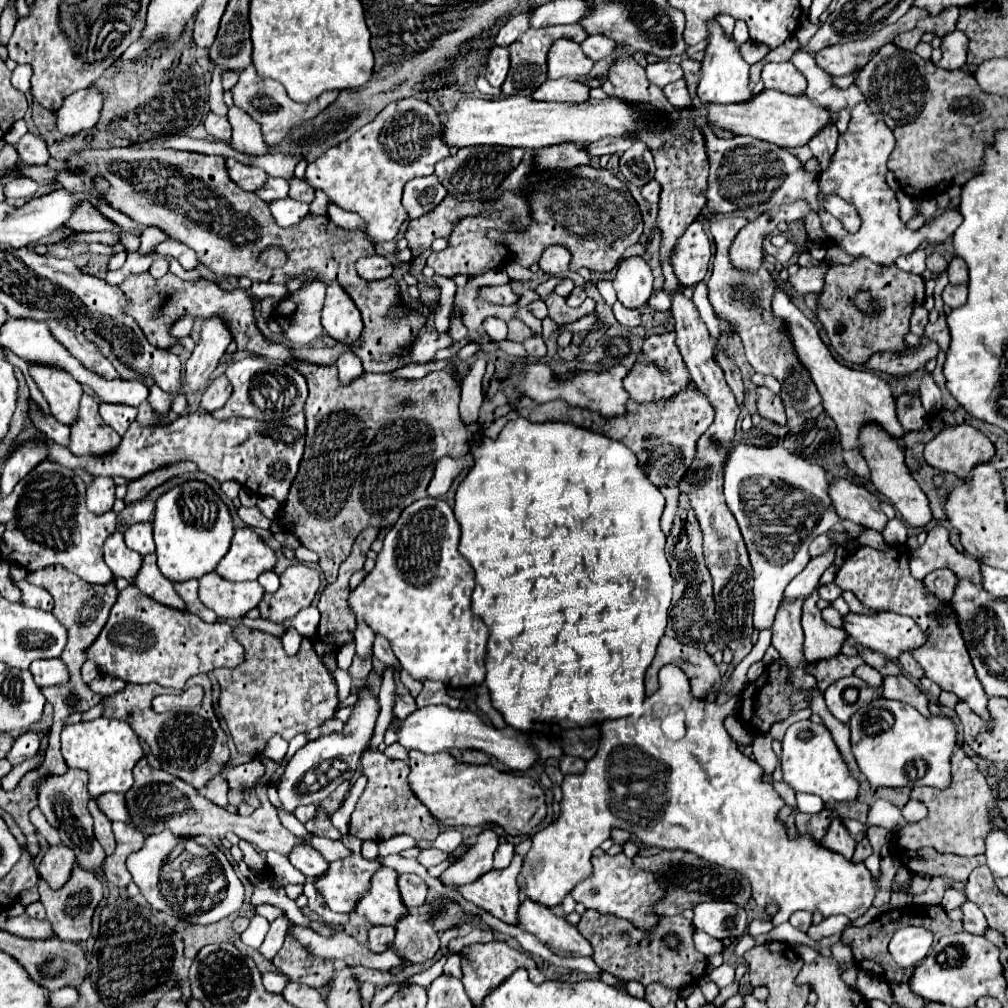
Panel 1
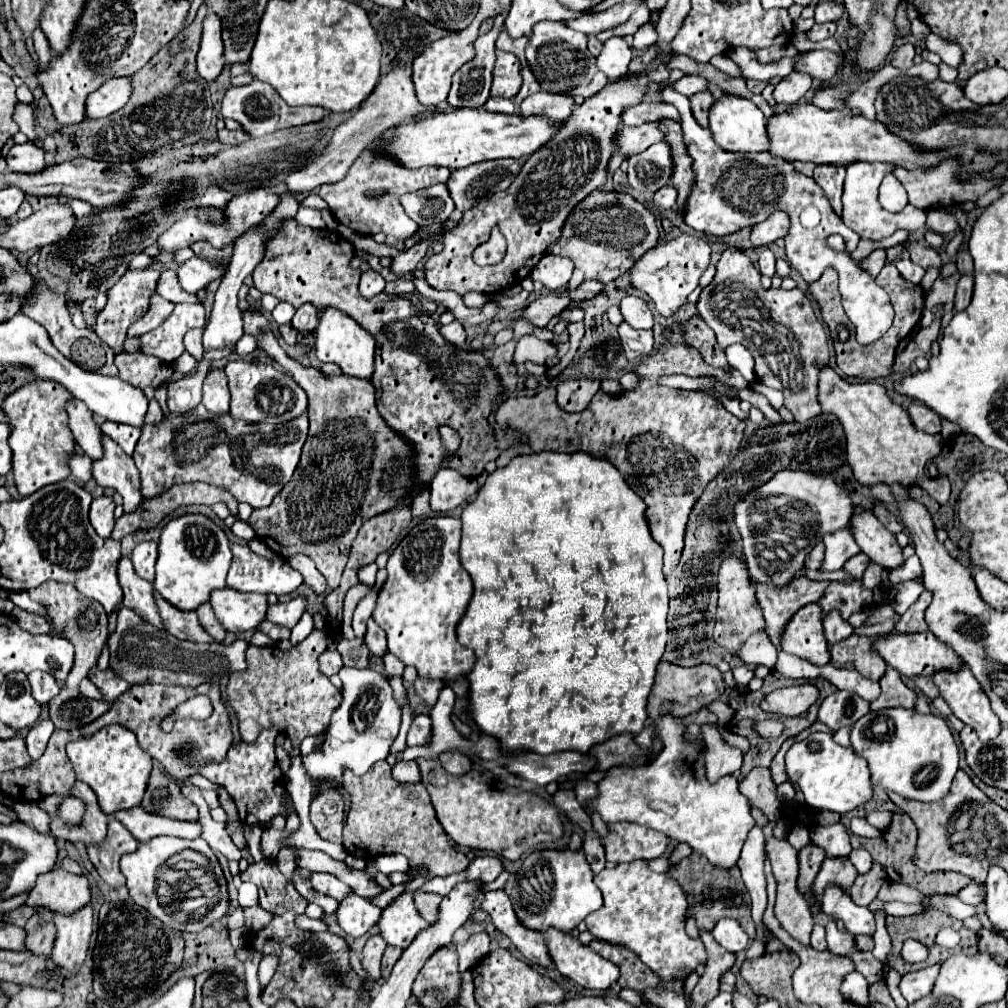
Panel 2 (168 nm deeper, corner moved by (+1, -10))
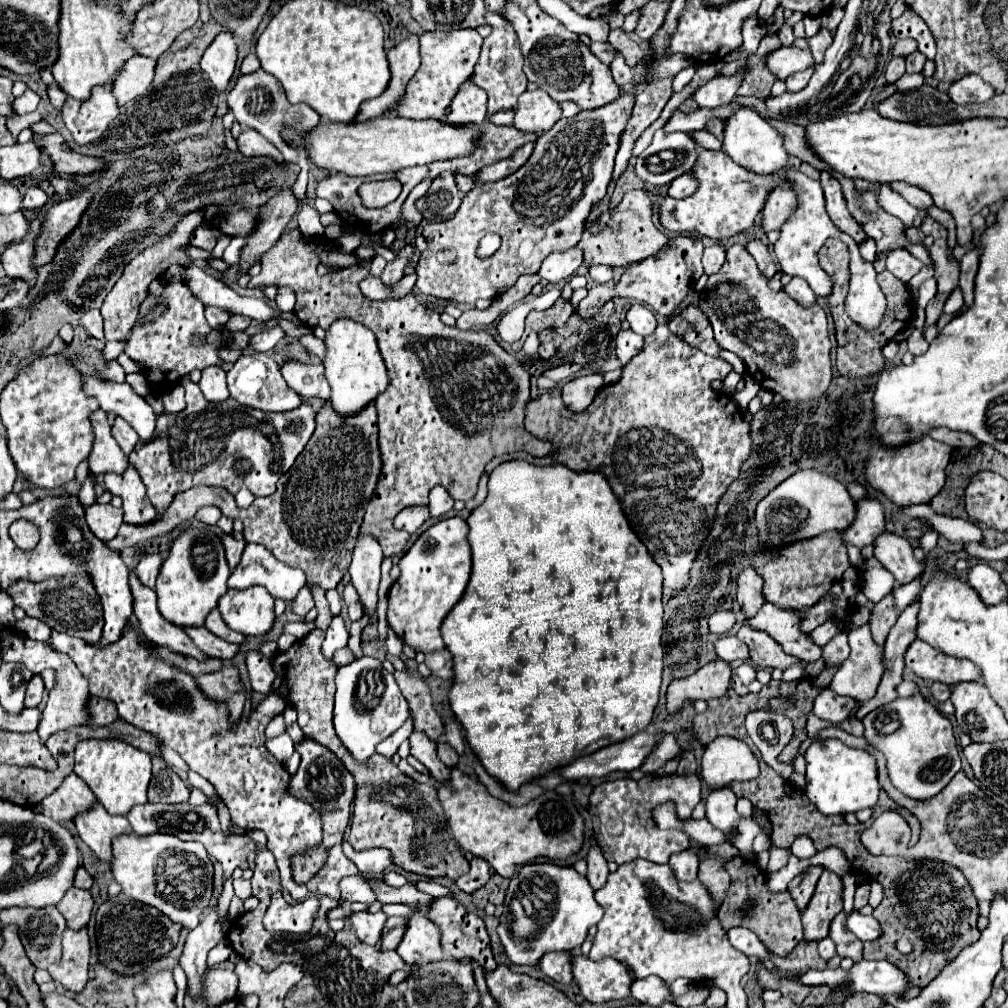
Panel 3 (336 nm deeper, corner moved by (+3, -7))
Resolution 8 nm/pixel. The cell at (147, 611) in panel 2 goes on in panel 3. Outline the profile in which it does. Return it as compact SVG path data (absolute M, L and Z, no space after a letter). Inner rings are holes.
M129 572L129 588L133 592L133 614L139 620L141 632L155 644L167 646L173 652L187 654L193 658L205 658L205 654L191 642L191 638L181 632L175 624L169 624L161 612L157 612L157 596L155 590L149 590L141 580L137 580L135 572Z

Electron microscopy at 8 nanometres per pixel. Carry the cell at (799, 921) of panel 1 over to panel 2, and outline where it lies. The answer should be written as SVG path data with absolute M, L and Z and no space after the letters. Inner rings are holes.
M815 925L813 933L811 933L811 947L817 951L827 951L827 941L825 941L825 927L823 925Z

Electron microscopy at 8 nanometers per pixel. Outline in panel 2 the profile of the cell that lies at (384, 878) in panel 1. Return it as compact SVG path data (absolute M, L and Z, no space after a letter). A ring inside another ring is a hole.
M411 893L399 895L389 907L385 907L383 915L377 923L377 929L383 935L383 939L389 945L395 945L401 949L407 949L413 943L413 939L417 937L417 933L427 927L429 925L415 909Z

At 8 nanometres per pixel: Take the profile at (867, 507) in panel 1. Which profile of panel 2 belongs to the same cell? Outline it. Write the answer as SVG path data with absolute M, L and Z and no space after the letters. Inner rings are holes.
M863 511L853 515L851 519L855 541L859 543L861 551L877 565L885 569L899 569L905 563L903 549L897 543L897 537L889 533L873 513Z

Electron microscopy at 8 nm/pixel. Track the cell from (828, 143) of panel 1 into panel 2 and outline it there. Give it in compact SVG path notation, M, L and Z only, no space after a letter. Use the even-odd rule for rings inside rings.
M815 167L813 179L821 185L825 191L833 211L841 215L841 195L843 195L843 181L845 181L845 169L843 167Z

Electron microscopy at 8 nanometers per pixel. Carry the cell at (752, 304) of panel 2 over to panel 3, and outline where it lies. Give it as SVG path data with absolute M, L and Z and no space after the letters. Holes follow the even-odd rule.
M731 246L727 250L725 264L713 276L709 276L705 290L699 296L699 308L709 318L715 340L721 348L735 352L747 366L751 378L775 394L781 394L787 402L809 402L823 396L831 384L831 342L827 336L827 316L819 304L803 306L793 300L785 290L771 290L767 278L757 270L753 256L745 246Z

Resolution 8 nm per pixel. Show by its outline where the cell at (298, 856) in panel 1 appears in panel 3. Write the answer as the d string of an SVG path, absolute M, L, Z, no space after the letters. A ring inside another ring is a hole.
M359 874L345 876L345 880L341 880L339 888L341 888L341 900L345 900L345 902L365 902L365 904L375 902L375 894L371 892L369 884Z

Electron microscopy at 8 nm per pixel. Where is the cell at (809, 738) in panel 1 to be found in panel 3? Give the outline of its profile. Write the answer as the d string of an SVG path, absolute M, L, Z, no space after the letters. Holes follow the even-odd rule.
M825 738L815 740L807 748L805 762L807 762L805 794L823 814L847 814L863 808L873 808L877 804L881 786L877 782L875 758L869 756L867 752L849 748L837 738Z

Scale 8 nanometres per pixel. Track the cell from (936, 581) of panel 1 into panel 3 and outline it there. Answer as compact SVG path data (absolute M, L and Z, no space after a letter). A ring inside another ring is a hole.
M911 602L899 614L895 626L891 628L889 638L885 642L885 672L881 678L879 690L869 702L863 702L859 706L859 710L855 712L859 720L867 716L871 710L887 702L893 702L897 698L897 686L903 680L903 654L907 646L915 640L915 632L917 632L917 608L919 608L919 602Z

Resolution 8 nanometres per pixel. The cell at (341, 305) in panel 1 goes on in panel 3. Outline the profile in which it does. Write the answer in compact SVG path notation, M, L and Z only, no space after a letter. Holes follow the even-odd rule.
M349 318L333 320L331 328L325 332L325 376L331 386L331 404L341 416L359 412L365 404L375 400L389 384L383 358L379 354L375 336L363 324Z

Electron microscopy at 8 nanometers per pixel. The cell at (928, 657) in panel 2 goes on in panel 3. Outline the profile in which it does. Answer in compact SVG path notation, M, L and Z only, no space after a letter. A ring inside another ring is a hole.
M913 640L905 652L905 666L915 672L915 676L923 680L943 682L943 684L957 684L979 680L981 672L975 668L973 662L947 656L933 646L925 644L923 640Z

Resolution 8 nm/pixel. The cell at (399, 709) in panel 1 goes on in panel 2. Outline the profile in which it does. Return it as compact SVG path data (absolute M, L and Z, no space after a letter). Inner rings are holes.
M415 715L413 725L407 735L407 747L413 745L427 745L431 741L431 717L429 715Z

